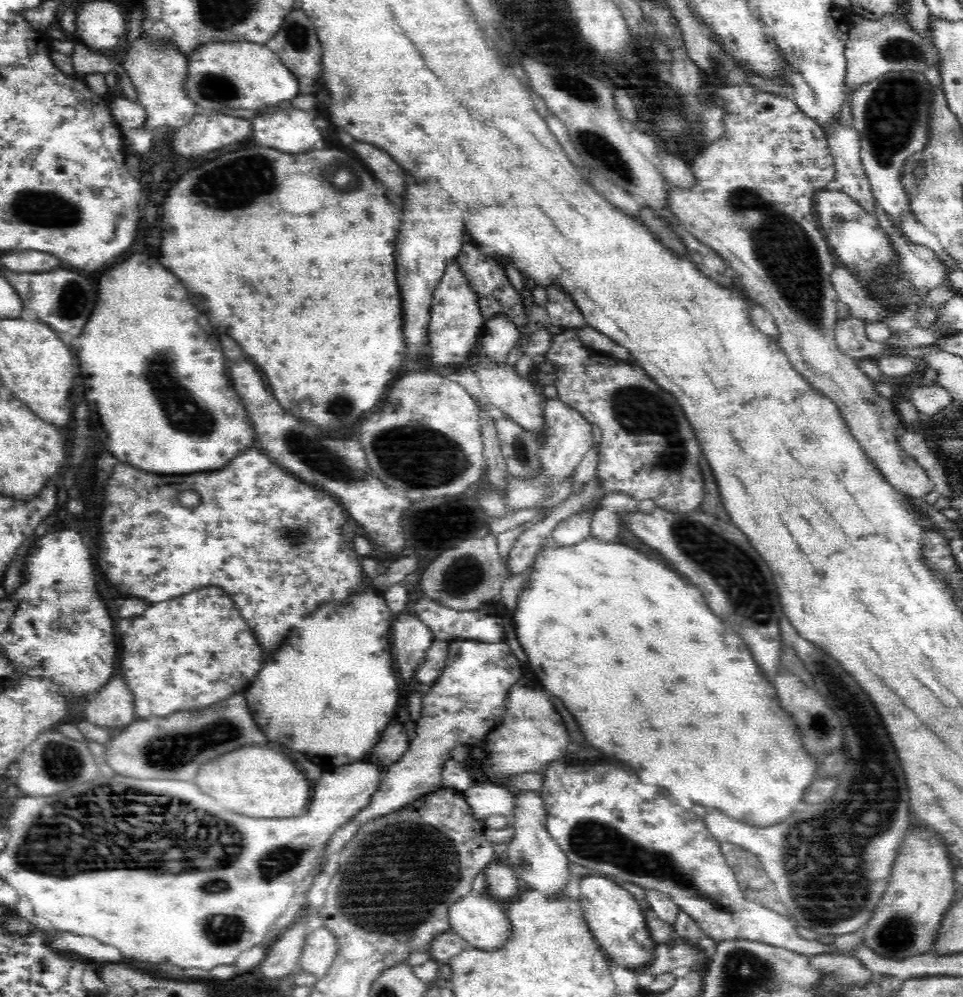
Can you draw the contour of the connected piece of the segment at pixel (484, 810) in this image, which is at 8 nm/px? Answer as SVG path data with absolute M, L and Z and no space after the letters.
M475 785L465 790L464 797L480 823L490 825L492 819L504 815L510 819L515 808L515 792L506 786Z

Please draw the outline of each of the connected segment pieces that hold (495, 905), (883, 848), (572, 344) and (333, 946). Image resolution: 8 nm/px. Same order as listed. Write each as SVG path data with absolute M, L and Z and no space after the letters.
M484 894L482 896L464 896L458 902L450 906L447 918L450 919L451 930L458 934L468 944L482 950L494 950L501 947L510 938L511 927L507 921L506 914L503 914L502 903L499 900Z
M786 616L780 619L779 629L782 644L794 649L795 654L802 659L804 667L814 679L814 688L819 696L824 698L840 719L845 734L844 747L850 764L847 763L844 772L840 774L838 788L832 800L822 804L808 804L804 812L794 814L794 818L788 818L786 822L782 822L782 826L772 825L770 830L758 830L758 826L735 821L718 809L710 808L707 809L703 822L707 826L707 832L720 843L733 842L759 858L775 886L779 902L786 906L788 916L796 927L810 928L818 936L850 935L864 924L868 925L889 885L891 870L902 848L905 834L914 825L910 818L906 776L902 774L902 766L898 762L898 756L894 754L894 746L890 746L890 740L886 738L886 730L882 730L882 722L878 722L878 716L874 714L874 706L870 706L870 702L866 702L866 694L862 694L858 686L854 686L854 678L850 678L850 674L842 674L842 670L838 670L840 666L818 645L800 637Z
M572 329L552 336L550 348L544 357L545 361L557 365L555 372L557 380L554 383L557 389L557 398L578 410L587 422L598 425L602 431L595 474L596 480L599 480L599 484L606 493L618 491L639 501L650 498L657 507L663 507L669 511L696 511L700 509L704 496L701 469L701 464L704 462L703 453L682 408L678 406L676 398L668 390L658 386L658 383L655 383L641 366L635 364L632 366L614 364L612 378L610 378L610 368L604 366L604 378L600 378L604 382L596 382L594 374L598 374L598 368L602 372L602 366L598 362L594 362L594 364L588 362L588 360L592 360L592 352L582 344Z
M328 928L313 930L306 938L299 958L302 972L310 973L318 979L326 976L336 959L338 949L337 939Z

